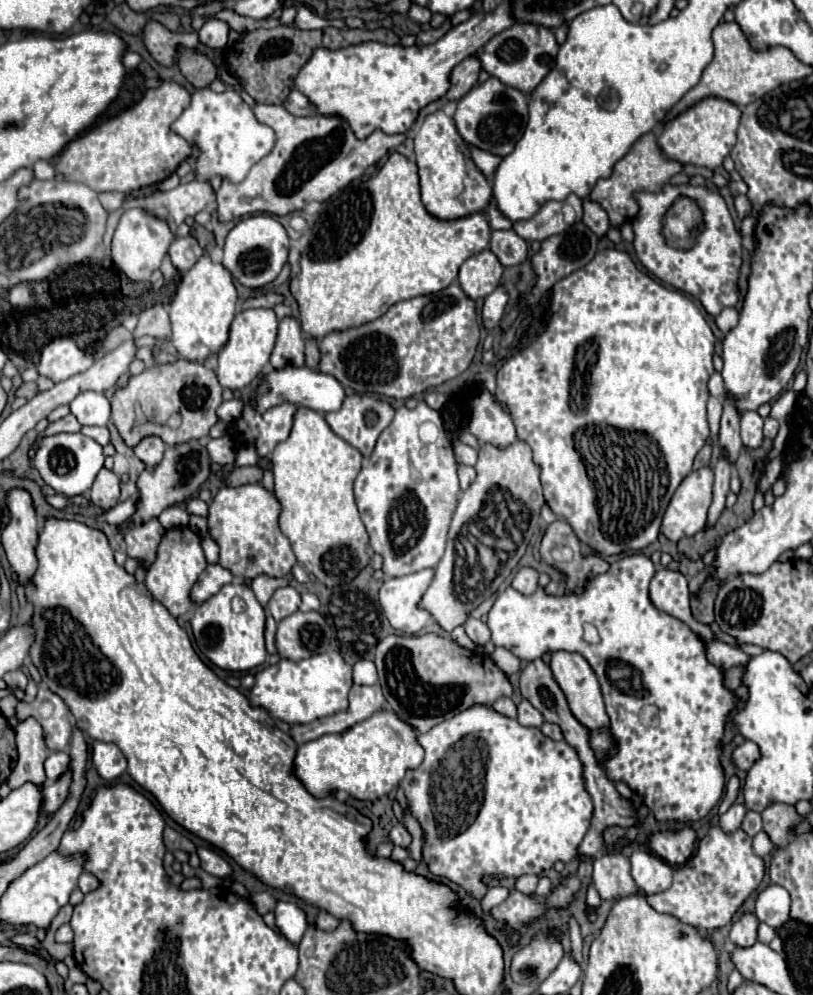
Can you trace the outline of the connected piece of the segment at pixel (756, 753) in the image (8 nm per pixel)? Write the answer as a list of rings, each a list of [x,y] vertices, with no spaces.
[[[746,741],[738,749],[734,749],[732,759],[740,769],[748,771],[760,759],[760,747],[754,741]]]

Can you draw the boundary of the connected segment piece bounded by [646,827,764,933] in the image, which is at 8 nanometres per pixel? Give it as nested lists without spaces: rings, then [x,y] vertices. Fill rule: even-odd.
[[[712,827],[698,843],[696,855],[682,867],[674,867],[674,883],[668,891],[646,897],[660,913],[670,913],[682,923],[694,925],[700,933],[728,925],[744,899],[760,885],[764,877],[764,861],[752,851],[752,839],[742,831],[732,835]]]

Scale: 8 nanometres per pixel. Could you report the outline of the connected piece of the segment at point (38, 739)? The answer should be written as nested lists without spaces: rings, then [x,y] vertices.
[[[28,717],[26,721],[16,725],[16,743],[18,743],[18,763],[8,777],[8,787],[18,789],[24,783],[34,783],[44,787],[46,773],[44,761],[48,757],[48,749],[44,743],[42,727],[38,721]]]

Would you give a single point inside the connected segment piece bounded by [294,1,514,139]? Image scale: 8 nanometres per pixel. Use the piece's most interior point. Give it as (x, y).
(372, 85)

